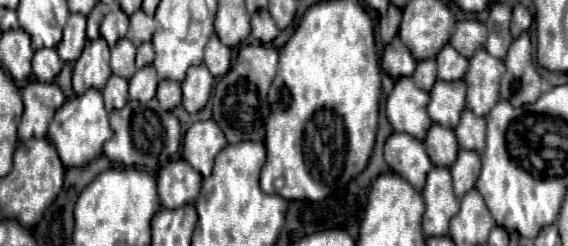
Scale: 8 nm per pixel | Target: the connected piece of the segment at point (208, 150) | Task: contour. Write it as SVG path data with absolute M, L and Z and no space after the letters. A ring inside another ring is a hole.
M196 121L184 135L182 143L182 157L202 173L202 177L208 177L212 173L214 157L220 153L220 149L226 145L226 137L222 129L216 125L216 121Z

